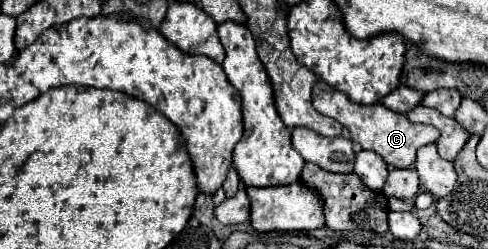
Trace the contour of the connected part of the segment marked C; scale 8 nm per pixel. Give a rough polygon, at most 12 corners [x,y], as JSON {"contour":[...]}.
{"contour":[[317,81],[313,107],[387,165],[409,169],[439,139],[383,103],[357,105]]}

